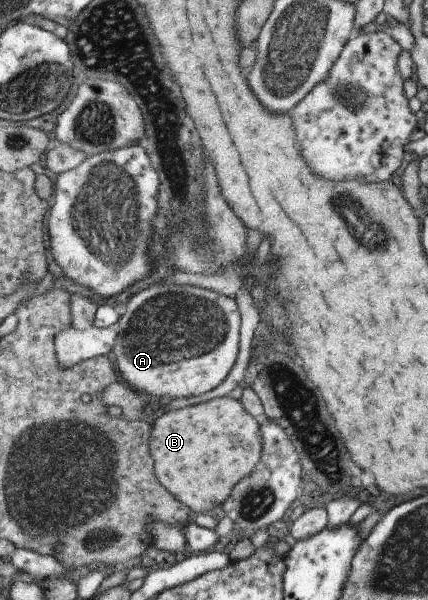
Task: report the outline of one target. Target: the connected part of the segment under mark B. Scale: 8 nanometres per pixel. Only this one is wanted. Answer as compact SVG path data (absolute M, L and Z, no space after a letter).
M231 395L169 414L161 411L151 439L159 481L194 512L223 510L238 485L251 477L262 462L266 442L262 426L246 405Z

